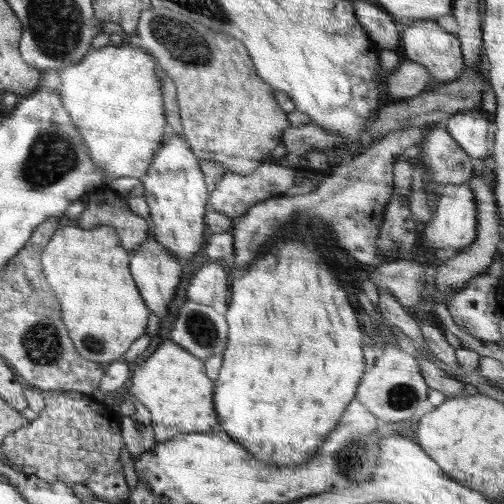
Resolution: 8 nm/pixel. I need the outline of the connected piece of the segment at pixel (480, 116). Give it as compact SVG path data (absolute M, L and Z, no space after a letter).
M481 110L464 111L453 115L441 125L449 135L468 153L472 159L483 159L492 156L488 150L488 122L492 120Z

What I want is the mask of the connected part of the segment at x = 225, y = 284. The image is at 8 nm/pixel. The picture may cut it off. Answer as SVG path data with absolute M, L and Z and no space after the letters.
M209 260L192 277L187 288L187 298L206 306L213 306L218 298L229 296L229 280L221 263Z

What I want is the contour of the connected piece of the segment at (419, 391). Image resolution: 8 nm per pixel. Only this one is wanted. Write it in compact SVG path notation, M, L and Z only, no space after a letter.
M386 346L376 364L362 375L355 397L381 422L392 423L409 420L416 407L427 399L429 389L421 368L410 361L402 349L392 350L392 346Z

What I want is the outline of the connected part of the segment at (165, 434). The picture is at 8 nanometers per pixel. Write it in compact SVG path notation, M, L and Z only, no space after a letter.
M170 339L164 341L135 367L130 379L130 394L150 411L156 443L179 434L221 431L213 403L215 381L206 375L204 359L190 354L178 343Z

